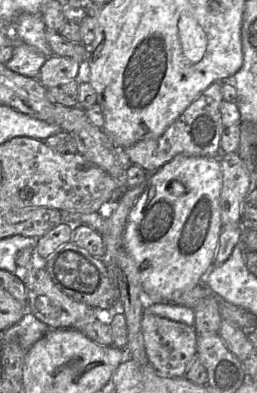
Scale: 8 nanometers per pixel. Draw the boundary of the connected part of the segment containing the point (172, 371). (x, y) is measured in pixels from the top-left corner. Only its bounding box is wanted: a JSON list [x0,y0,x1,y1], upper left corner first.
[141,309,197,377]

